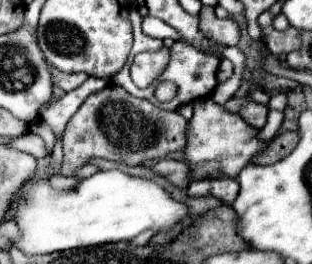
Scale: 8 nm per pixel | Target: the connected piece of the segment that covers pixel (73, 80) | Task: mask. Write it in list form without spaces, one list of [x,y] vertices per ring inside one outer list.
[[[52,67],[52,73],[54,73],[54,83],[60,83],[60,87],[64,91],[72,91],[76,89],[80,83],[84,83],[88,79],[86,73],[74,73],[74,75],[68,75],[68,73],[62,73],[58,69]]]

